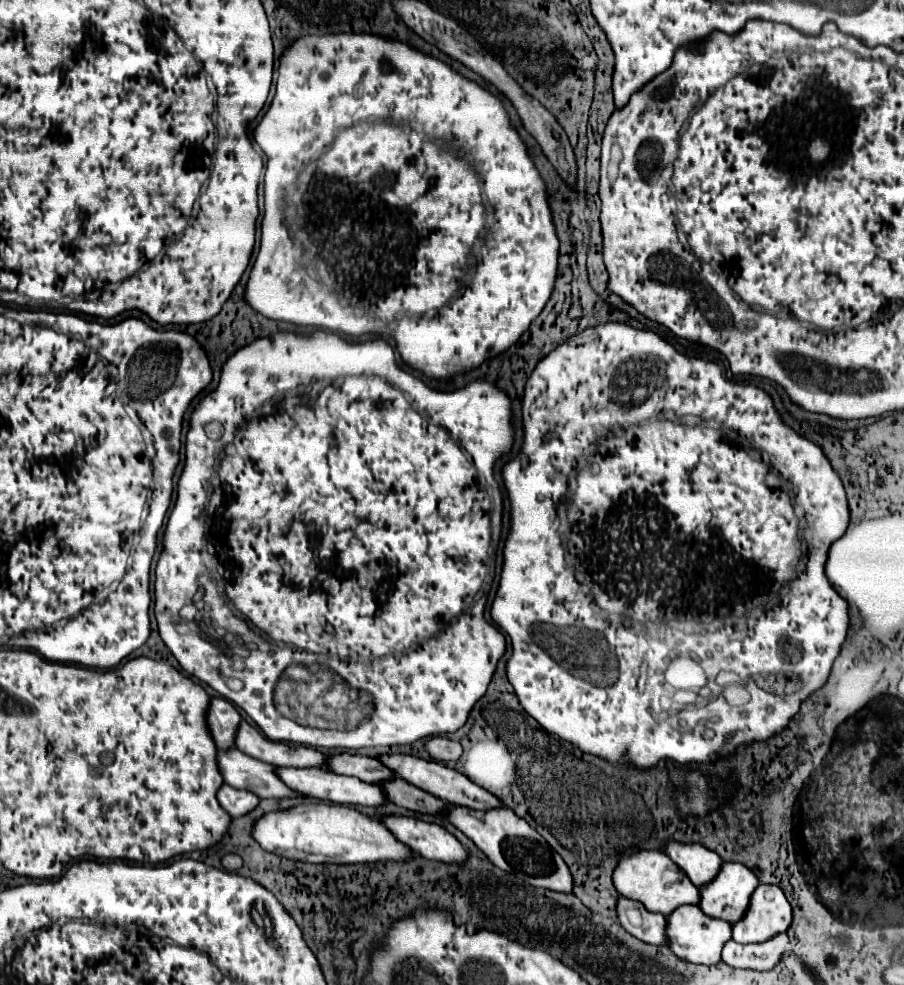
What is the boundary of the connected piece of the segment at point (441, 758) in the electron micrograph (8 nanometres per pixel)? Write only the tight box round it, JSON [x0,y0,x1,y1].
[424,736,462,762]

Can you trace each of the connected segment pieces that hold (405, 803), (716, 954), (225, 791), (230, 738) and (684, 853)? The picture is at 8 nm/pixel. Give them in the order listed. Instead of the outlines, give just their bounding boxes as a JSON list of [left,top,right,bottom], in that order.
[[380,778,446,814],[666,904,732,964],[218,784,258,816],[206,698,240,750],[664,842,722,886]]

